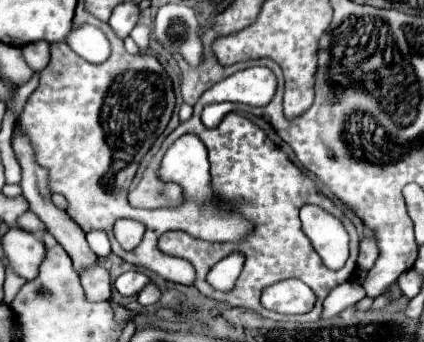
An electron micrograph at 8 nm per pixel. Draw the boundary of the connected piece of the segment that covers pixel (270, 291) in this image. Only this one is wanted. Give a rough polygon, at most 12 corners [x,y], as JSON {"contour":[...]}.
{"contour":[[284,279],[262,292],[270,311],[312,311],[316,295],[300,279]]}

